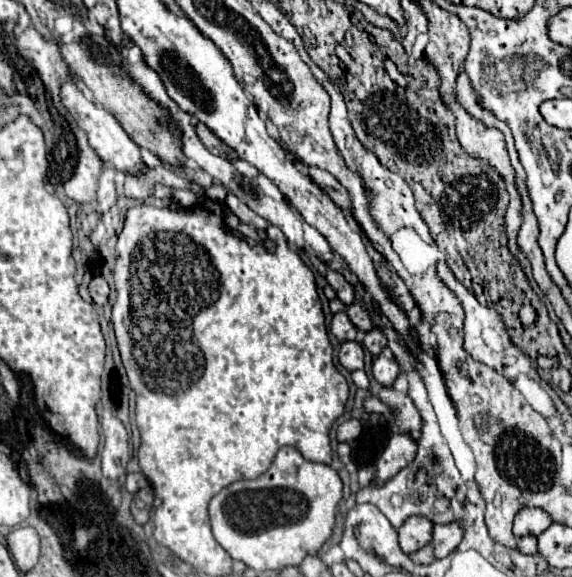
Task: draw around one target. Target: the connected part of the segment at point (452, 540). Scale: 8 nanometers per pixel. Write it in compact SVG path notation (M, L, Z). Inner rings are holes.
M448 523L448 525L434 525L432 529L432 549L434 549L434 559L442 559L450 555L458 543L462 541L462 525L460 523Z

